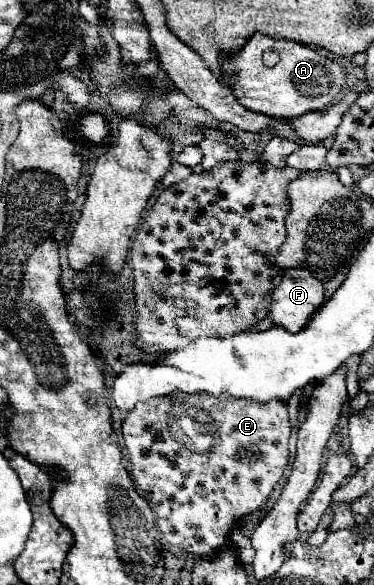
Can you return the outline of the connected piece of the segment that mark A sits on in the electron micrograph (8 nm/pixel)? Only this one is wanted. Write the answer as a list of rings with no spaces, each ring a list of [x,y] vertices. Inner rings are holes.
[[[255,33],[233,55],[221,57],[221,75],[229,79],[233,95],[245,109],[277,119],[295,119],[303,113],[325,109],[331,103],[339,101],[341,87],[345,85],[341,65],[331,59],[325,59],[317,49],[295,41],[271,39],[263,33]],[[265,51],[277,51],[279,63],[267,67],[261,59]]]

